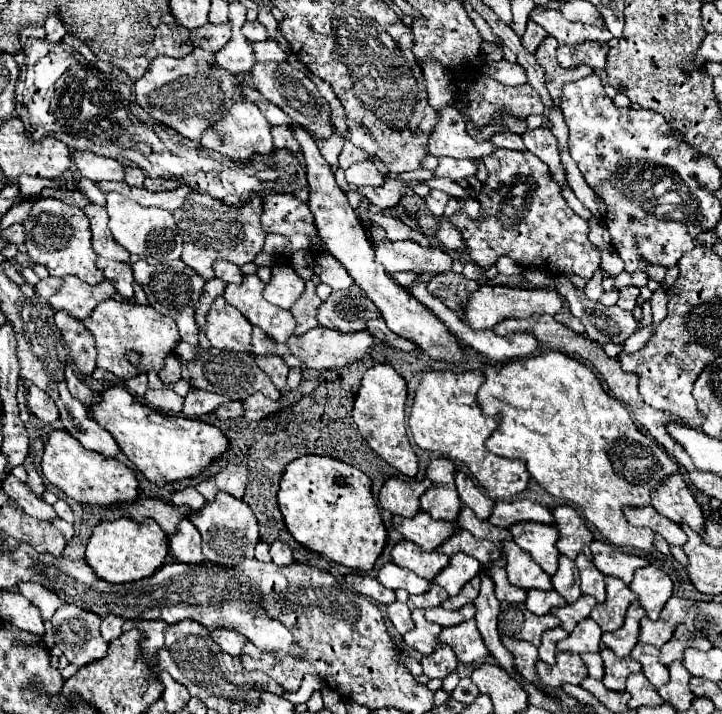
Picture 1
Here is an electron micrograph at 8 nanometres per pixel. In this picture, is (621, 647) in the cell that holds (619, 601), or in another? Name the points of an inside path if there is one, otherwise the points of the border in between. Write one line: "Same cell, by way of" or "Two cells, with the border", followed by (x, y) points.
Two cells, with the border (604, 632), (613, 632), (617, 629), (620, 629), (623, 626), (628, 608), (631, 606), (631, 603), (633, 601), (638, 600)

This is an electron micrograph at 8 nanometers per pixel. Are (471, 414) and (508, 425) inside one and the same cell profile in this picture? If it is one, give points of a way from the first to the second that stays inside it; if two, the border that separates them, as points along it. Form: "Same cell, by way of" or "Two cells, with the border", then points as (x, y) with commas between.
Two cells, with the border (480, 388), (477, 393), (477, 403), (483, 415), (490, 418), (499, 415), (499, 423), (496, 424), (495, 431), (487, 439), (487, 448)

